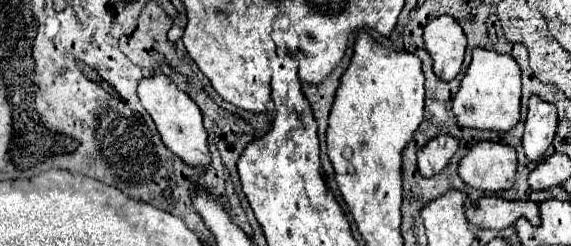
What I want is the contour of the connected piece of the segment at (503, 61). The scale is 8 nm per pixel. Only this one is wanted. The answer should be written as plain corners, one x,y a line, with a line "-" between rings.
473,49
471,65
453,99
453,113
459,127
509,131
521,119
521,69
509,55
499,55
487,49

